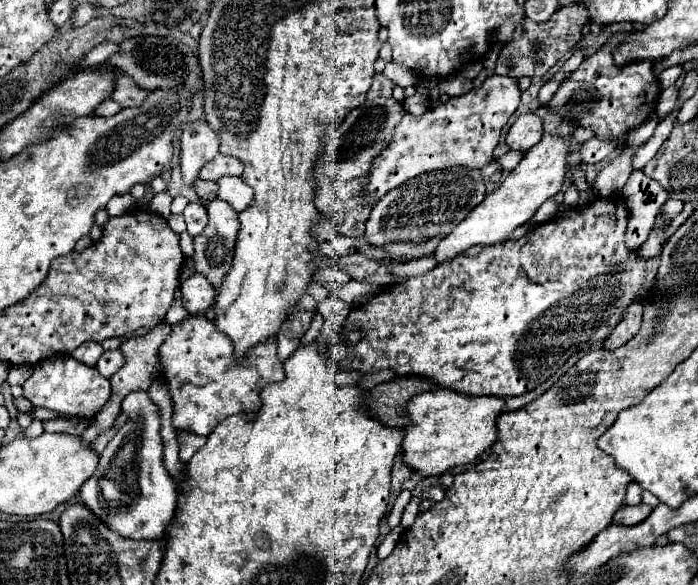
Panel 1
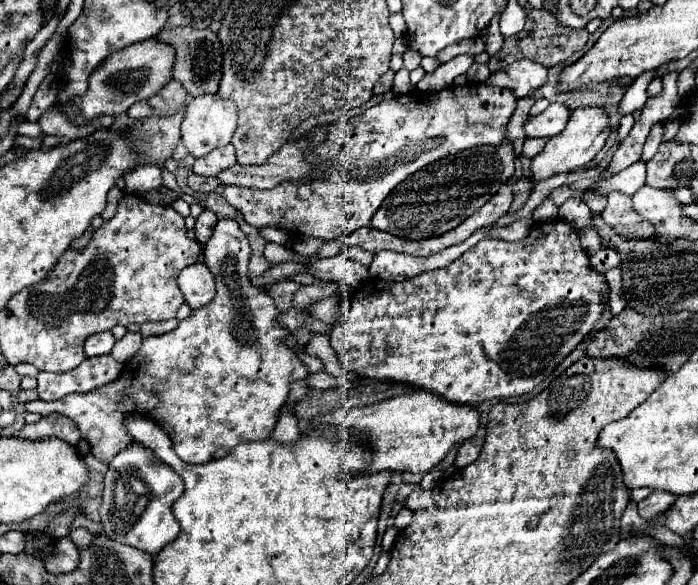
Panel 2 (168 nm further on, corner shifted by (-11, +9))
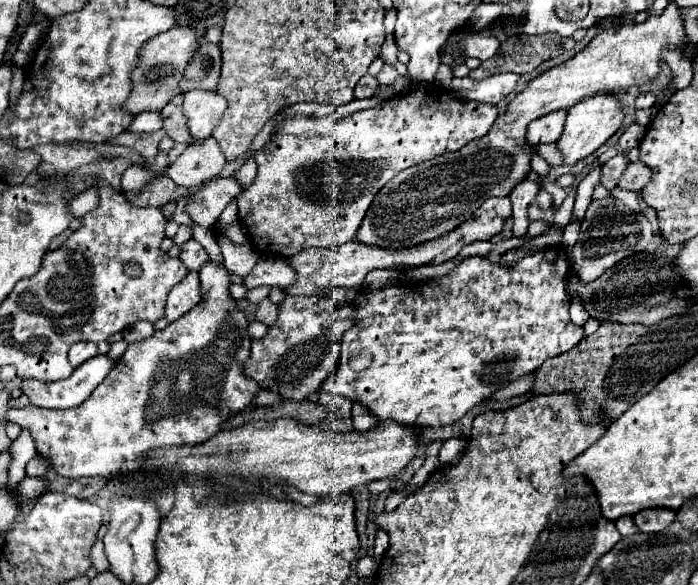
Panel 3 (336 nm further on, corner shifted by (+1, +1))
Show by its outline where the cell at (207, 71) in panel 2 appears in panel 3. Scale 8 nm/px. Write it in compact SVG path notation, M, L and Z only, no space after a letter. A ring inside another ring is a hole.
M200 38L196 56L192 56L192 60L188 62L180 88L182 92L190 92L190 90L214 92L218 84L218 76L220 76L220 48L218 44Z

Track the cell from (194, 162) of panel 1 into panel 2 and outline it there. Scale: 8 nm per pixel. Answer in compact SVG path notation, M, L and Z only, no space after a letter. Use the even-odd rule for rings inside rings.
M200 94L192 98L186 106L186 116L182 122L182 144L196 158L212 152L214 148L226 146L236 130L238 108L232 100L224 100L218 94Z

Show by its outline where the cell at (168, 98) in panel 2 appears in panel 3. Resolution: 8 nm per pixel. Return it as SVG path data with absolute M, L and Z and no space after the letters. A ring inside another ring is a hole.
M174 96L174 98L164 106L164 110L160 110L160 114L162 114L162 118L164 118L162 130L164 130L174 142L188 144L190 134L188 134L188 128L186 128L186 118L184 118L184 114L182 114L182 96Z

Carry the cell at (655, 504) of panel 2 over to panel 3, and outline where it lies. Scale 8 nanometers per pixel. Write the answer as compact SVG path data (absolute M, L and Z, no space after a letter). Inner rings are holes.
M646 508L634 516L634 522L640 528L640 532L648 532L648 534L660 532L670 526L670 522L674 520L674 514L676 512L670 508Z

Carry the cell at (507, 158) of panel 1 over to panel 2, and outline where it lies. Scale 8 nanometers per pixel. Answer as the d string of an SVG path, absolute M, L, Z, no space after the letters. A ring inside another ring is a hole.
M528 138L526 142L524 142L524 150L522 150L522 154L524 156L528 156L528 158L534 158L536 154L540 154L542 152L542 148L546 146L546 138Z

